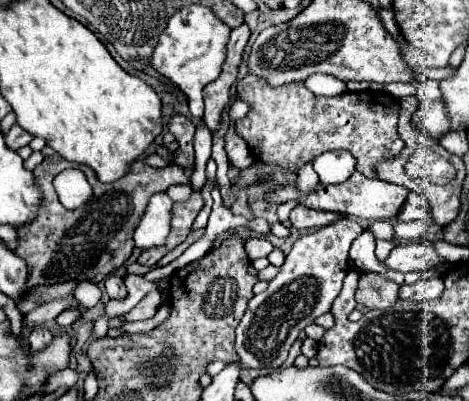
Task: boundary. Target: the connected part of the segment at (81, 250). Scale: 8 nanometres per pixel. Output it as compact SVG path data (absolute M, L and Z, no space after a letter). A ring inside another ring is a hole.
M45 160L33 170L35 178L45 194L43 206L39 208L37 220L31 226L21 226L19 232L19 246L17 254L25 258L29 264L29 282L27 286L53 286L61 282L93 282L99 284L123 262L131 256L133 250L133 232L143 218L147 202L153 194L165 192L171 184L189 184L191 170L183 166L167 166L167 168L153 168L143 160L137 160L131 172L113 184L103 184L81 166L89 184L93 186L93 198L81 206L79 210L67 210L61 206L53 184L45 178Z

